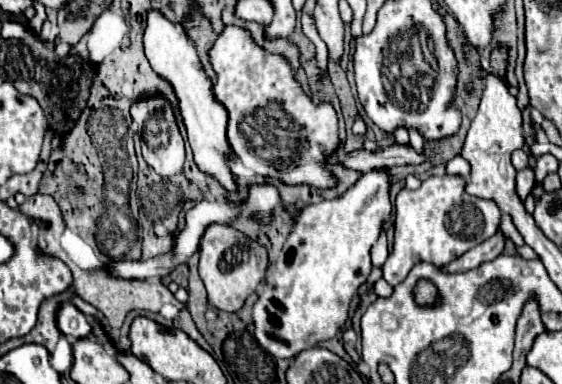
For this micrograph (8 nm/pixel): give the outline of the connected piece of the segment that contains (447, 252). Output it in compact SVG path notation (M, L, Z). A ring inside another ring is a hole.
M428 177L416 191L402 189L396 197L394 245L382 267L382 275L390 285L398 285L416 263L432 263L436 267L450 263L454 257L490 239L498 231L500 209L494 201L472 197L464 191L464 177Z

